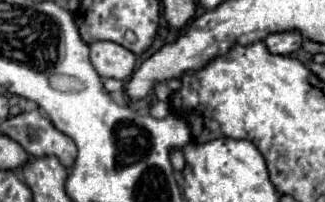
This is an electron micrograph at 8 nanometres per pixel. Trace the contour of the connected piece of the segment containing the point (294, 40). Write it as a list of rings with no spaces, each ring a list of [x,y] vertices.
[[[287,31],[287,33],[273,33],[265,39],[267,49],[273,55],[291,55],[303,45],[303,37],[297,31]]]

